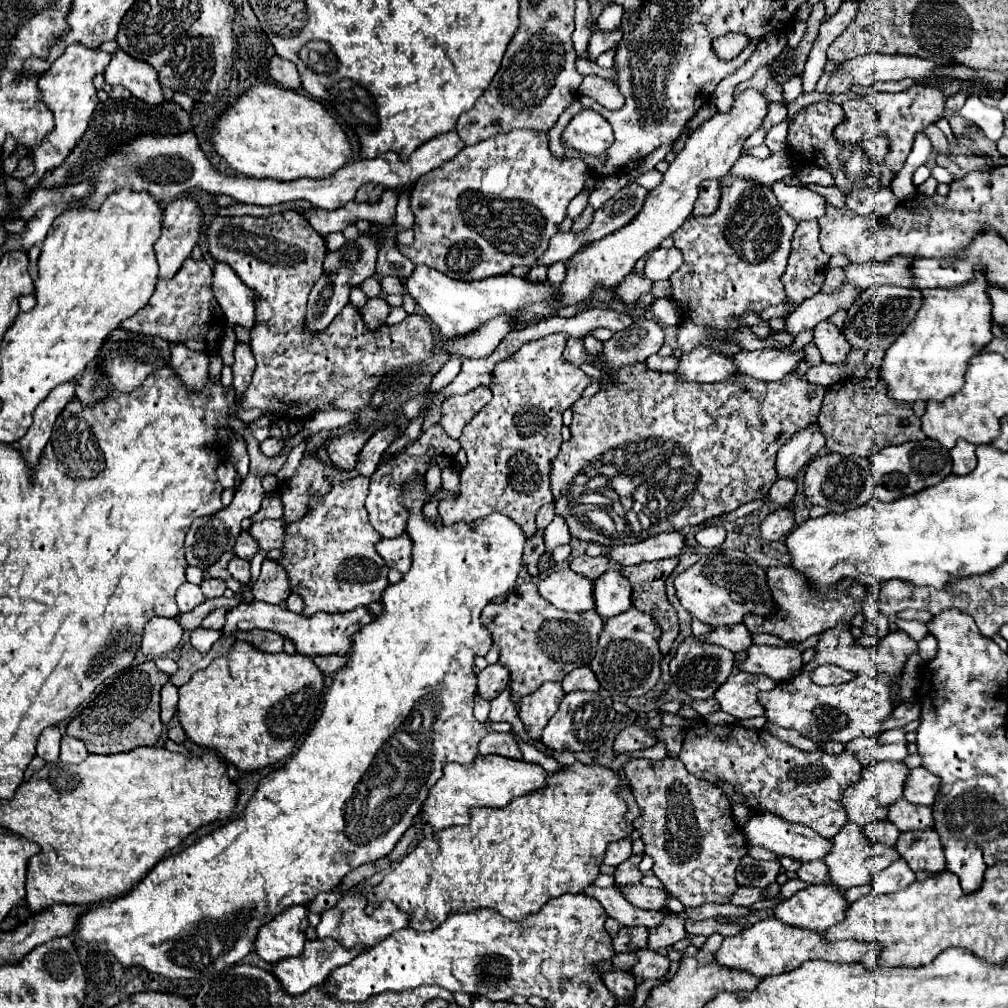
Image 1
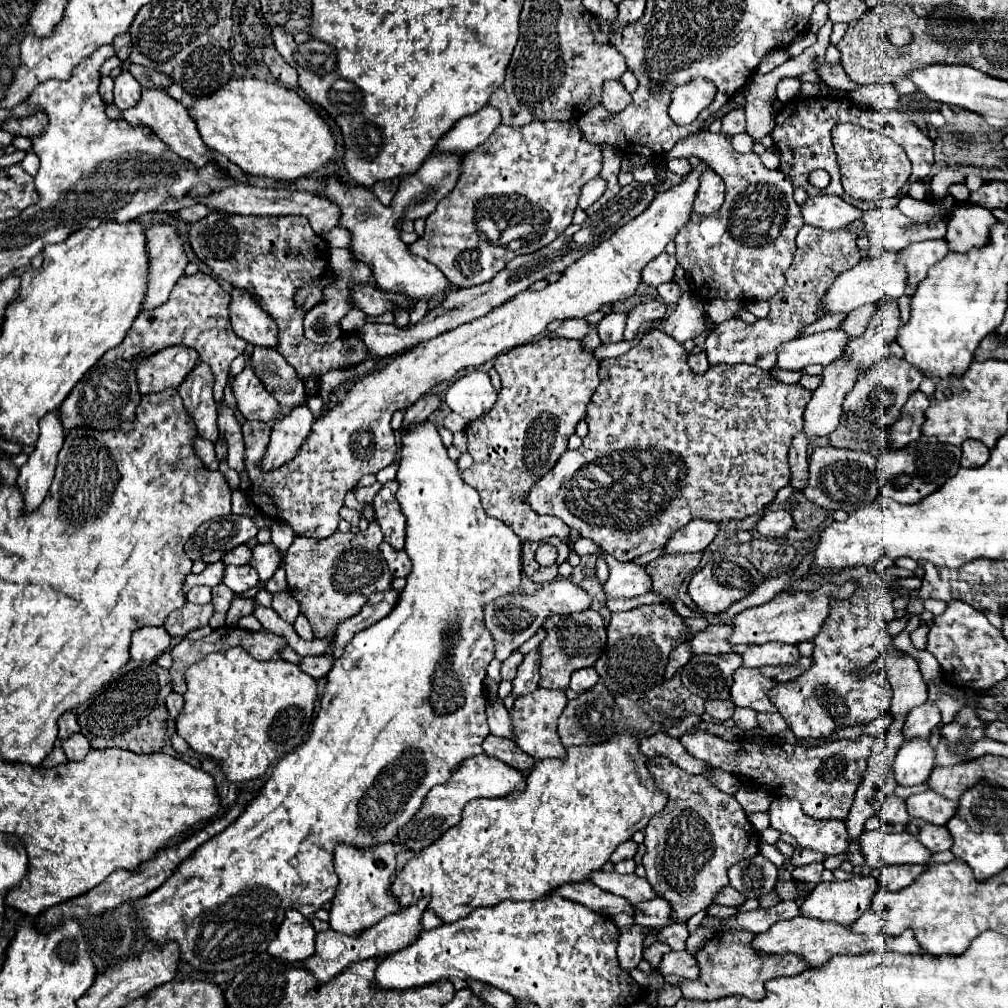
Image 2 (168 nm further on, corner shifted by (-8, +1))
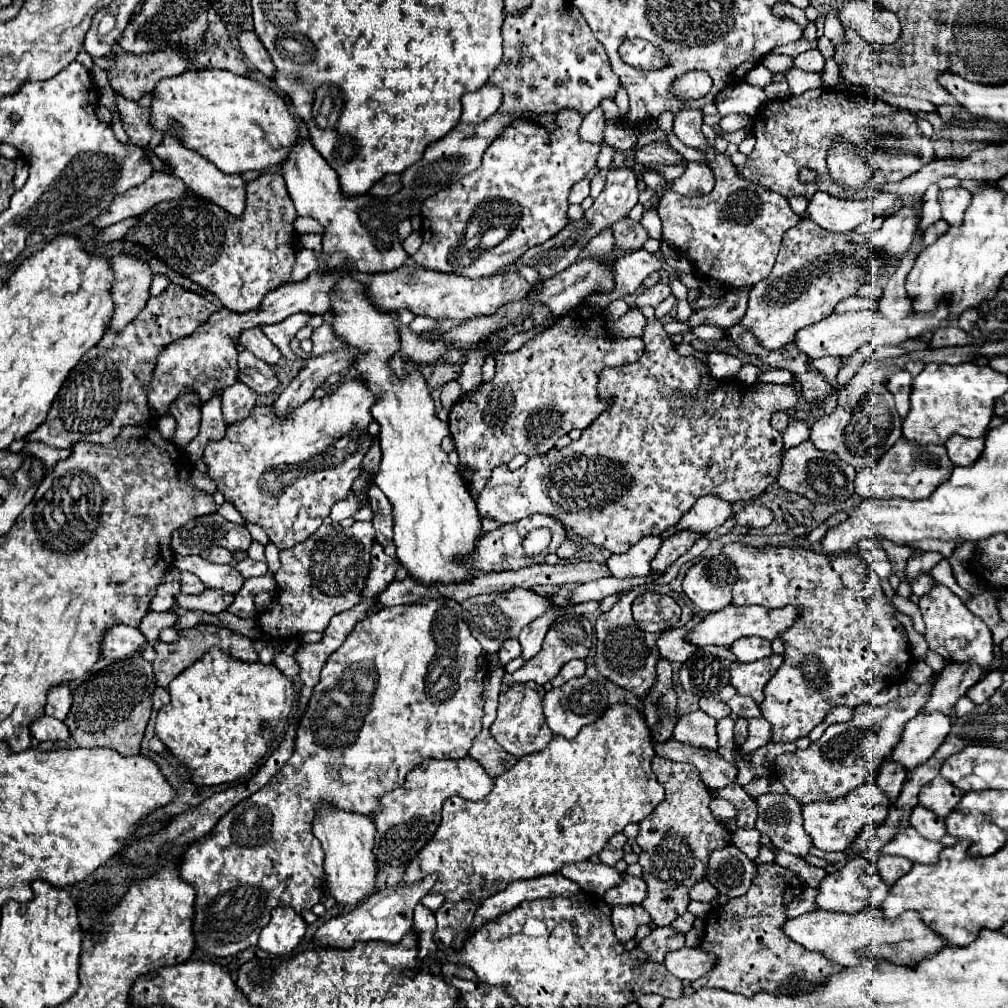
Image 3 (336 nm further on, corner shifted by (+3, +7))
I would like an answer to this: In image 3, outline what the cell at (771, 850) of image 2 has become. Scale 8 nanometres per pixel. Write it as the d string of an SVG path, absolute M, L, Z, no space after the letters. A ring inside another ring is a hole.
M762 863L748 893L730 899L724 907L714 907L706 917L700 949L714 953L716 963L704 977L692 983L692 989L720 987L748 997L762 989L770 993L798 993L820 985L830 975L830 969L840 969L820 953L806 951L782 931L786 921L784 905L800 893L800 885L792 871L776 863Z

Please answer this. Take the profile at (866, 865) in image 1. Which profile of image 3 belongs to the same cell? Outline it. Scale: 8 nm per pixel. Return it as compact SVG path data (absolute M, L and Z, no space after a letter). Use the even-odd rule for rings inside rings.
M906 827L898 837L894 837L888 845L882 847L882 853L900 855L900 857L910 859L912 863L932 863L936 861L942 847L944 847L942 843L924 841L924 837L916 833L916 829Z

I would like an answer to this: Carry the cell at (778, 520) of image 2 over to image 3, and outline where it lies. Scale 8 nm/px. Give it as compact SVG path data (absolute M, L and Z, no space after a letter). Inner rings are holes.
M750 503L746 505L742 511L738 511L734 515L734 519L738 521L738 525L742 527L768 527L772 523L772 511L764 505L756 505L756 503Z

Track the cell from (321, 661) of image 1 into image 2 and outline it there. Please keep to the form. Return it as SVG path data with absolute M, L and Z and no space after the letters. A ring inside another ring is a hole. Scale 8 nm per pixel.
M323 655L323 657L303 657L299 661L299 669L305 671L307 675L311 675L313 679L323 679L329 669L333 667L333 657L331 655Z

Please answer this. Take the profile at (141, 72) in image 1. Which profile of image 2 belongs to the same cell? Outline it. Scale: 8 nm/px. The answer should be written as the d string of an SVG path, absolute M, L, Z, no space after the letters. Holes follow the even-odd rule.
M143 89L143 95L141 95L141 101L137 103L137 107L129 109L129 111L123 111L123 119L127 123L131 123L131 125L145 125L151 131L155 131L155 135L167 147L171 147L171 151L175 151L181 159L187 159L189 163L193 163L195 169L203 167L205 163L215 163L217 165L213 153L201 141L201 135L199 135L199 131L195 127L195 121L189 117L187 109L179 101L171 99L167 95L167 91L163 91L163 89L153 89L153 91L151 89Z

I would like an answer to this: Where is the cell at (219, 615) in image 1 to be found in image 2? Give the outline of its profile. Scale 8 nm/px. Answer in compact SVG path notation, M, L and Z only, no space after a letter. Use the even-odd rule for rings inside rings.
M235 595L233 603L231 603L231 609L227 613L227 625L237 625L241 617L253 615L253 611L255 611L255 599Z

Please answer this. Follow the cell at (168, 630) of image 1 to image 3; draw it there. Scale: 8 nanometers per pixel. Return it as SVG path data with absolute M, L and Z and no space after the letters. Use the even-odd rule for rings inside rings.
M114 625L104 635L102 653L110 659L130 659L146 645L146 637L136 627Z

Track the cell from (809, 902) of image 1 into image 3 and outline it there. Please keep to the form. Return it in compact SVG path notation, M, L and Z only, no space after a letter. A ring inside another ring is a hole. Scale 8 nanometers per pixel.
M864 857L850 859L844 867L840 867L836 873L826 875L818 887L816 895L816 907L824 911L838 911L838 913L858 913L864 907L880 907L884 897L888 895L888 885L878 875L876 865L868 863Z

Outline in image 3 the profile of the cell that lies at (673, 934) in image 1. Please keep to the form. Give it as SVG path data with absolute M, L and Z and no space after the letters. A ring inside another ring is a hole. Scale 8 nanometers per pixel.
M624 873L624 881L618 887L612 887L604 893L604 903L610 907L640 905L646 897L646 885L642 877L632 877Z

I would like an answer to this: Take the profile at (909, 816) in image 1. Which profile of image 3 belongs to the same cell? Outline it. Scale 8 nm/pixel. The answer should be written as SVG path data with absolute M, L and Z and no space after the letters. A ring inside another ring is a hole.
M938 775L920 789L918 801L938 817L946 817L952 809L956 809L962 795L964 791L952 789L952 785L948 785L948 781L944 781L944 777Z

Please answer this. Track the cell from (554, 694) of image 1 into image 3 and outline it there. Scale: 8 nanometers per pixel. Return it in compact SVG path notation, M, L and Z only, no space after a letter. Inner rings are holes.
M514 683L514 685L510 685L508 693L500 695L498 717L494 719L490 733L514 757L522 757L522 755L542 751L552 739L552 733L550 733L550 729L544 721L544 715L542 715L544 695L546 695L546 691L536 683Z

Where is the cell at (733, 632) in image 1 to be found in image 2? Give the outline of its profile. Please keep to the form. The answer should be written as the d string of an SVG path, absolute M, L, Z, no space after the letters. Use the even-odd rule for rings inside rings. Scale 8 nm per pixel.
M709 625L705 631L697 633L689 645L693 655L703 655L703 653L729 653L733 651L731 645L727 643L727 637L731 635L731 625Z

